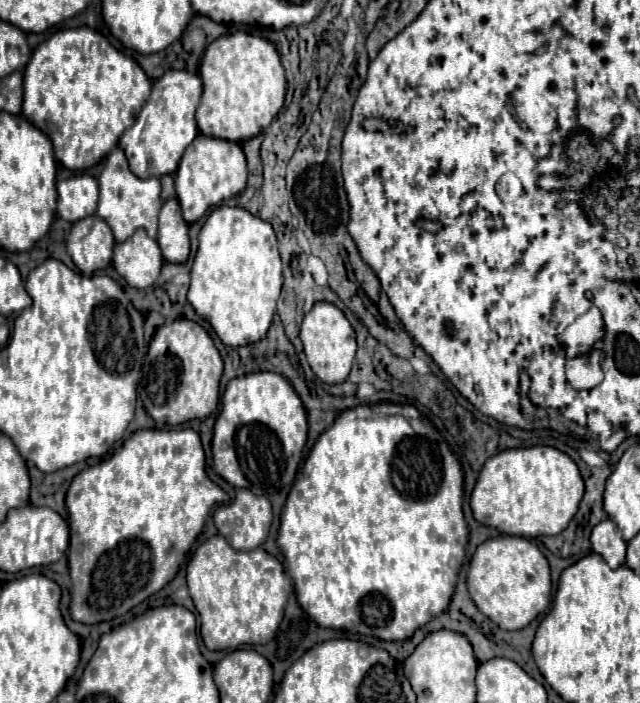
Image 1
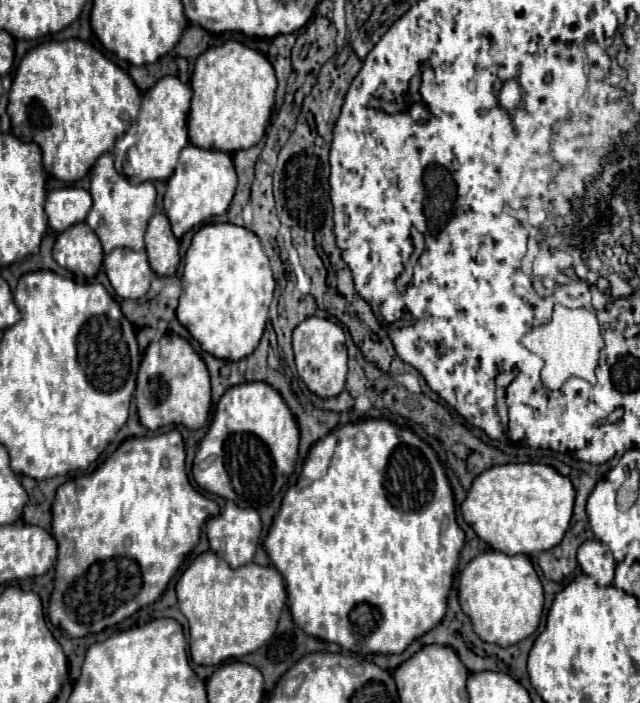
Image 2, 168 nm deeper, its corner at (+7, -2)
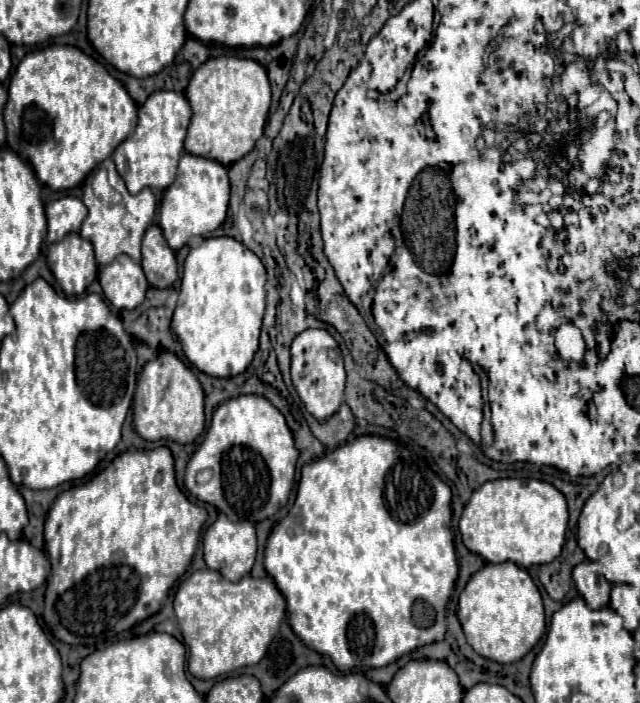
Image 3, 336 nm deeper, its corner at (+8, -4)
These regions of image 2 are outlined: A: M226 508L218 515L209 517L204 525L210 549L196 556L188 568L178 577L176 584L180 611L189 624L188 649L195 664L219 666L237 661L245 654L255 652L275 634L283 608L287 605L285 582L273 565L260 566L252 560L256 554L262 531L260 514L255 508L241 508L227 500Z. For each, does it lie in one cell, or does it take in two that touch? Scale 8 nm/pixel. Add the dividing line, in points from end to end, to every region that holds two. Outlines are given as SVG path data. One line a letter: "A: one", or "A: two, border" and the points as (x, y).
A: two, border (210, 549), (223, 557), (231, 566), (239, 566), (251, 561)

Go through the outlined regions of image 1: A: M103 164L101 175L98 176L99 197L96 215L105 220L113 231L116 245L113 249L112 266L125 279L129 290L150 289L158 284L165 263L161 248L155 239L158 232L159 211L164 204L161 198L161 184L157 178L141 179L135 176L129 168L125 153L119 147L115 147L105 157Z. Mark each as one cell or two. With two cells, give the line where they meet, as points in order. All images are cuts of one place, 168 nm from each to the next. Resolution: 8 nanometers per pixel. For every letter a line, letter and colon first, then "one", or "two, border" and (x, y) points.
A: two, border (154, 238), (141, 228), (138, 228), (124, 240), (116, 243)

